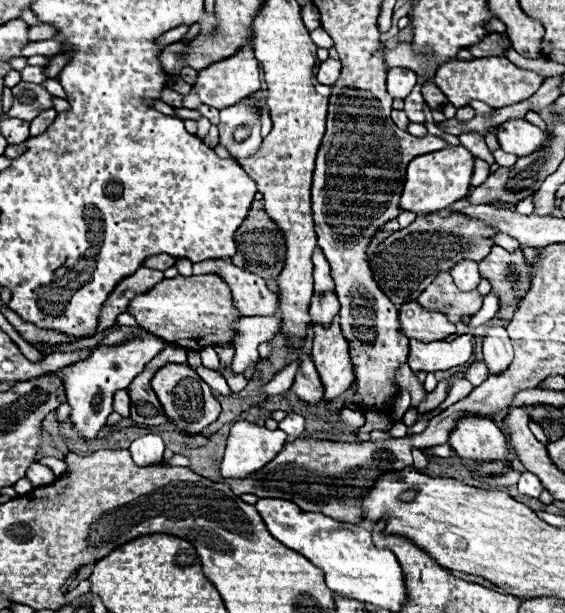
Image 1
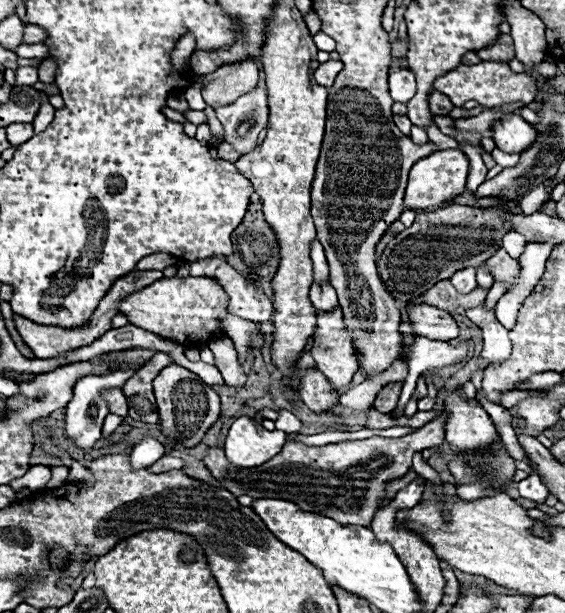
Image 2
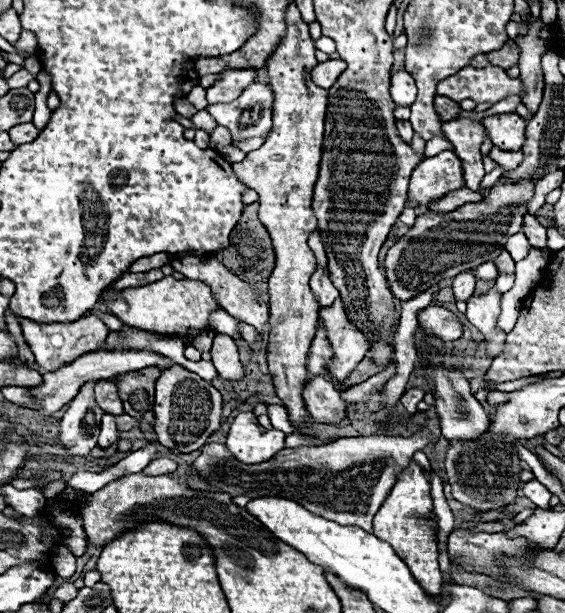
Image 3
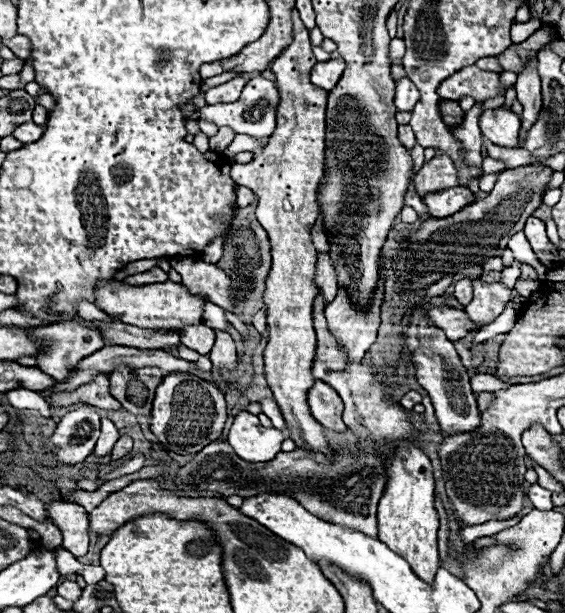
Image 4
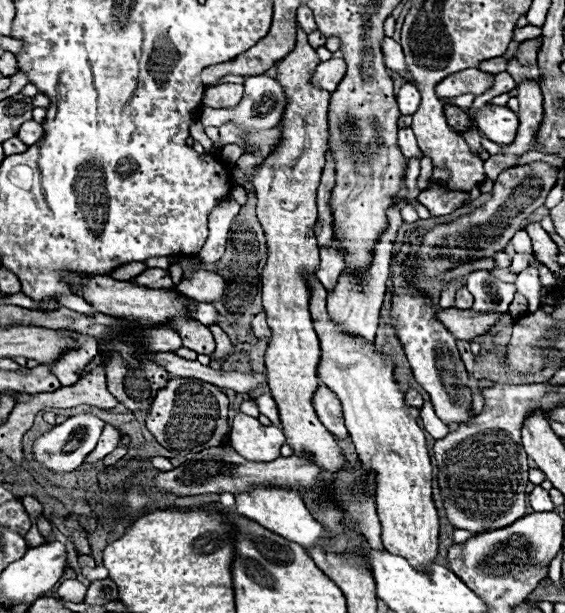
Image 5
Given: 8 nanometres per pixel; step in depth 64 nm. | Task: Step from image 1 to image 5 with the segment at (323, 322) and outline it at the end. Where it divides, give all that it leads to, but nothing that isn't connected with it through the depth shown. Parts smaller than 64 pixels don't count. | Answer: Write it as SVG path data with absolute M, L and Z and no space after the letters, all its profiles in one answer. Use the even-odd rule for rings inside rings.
M336 244L320 248L320 266L316 270L316 278L326 288L328 294L332 294L342 270L344 270L344 252L340 252Z

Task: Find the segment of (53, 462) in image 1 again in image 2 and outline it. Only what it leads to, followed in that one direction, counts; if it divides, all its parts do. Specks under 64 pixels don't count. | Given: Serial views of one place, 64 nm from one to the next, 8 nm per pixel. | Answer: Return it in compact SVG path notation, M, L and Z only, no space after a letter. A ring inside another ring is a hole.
M54 466L51 468L52 478L45 486L45 489L54 489L63 486L67 481L69 469L65 466Z

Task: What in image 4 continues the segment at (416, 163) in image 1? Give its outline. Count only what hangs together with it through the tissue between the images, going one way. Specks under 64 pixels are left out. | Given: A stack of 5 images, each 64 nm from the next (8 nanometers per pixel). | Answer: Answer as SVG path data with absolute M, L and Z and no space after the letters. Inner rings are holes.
M434 156L414 176L414 188L420 198L432 192L440 192L440 190L456 188L456 186L460 186L458 172L452 158L448 156Z

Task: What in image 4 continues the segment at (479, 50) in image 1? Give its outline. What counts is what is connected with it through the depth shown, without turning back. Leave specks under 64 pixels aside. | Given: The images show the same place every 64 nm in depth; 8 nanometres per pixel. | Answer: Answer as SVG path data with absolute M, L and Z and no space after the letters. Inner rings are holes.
M512 44L510 48L506 48L502 54L496 56L496 60L500 62L502 70L512 70L512 72L520 72L524 68L524 62L520 58L520 54L516 52L516 46Z

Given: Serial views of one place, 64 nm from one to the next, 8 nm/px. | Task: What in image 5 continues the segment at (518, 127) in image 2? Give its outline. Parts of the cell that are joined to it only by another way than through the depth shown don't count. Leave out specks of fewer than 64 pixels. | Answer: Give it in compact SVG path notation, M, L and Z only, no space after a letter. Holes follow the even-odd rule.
M486 104L476 112L474 118L476 118L476 124L480 126L480 132L488 140L500 146L514 142L514 136L518 130L518 116L510 108Z

